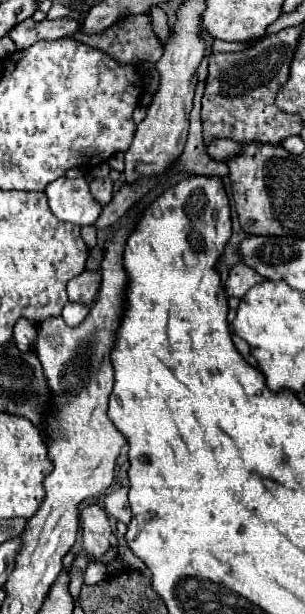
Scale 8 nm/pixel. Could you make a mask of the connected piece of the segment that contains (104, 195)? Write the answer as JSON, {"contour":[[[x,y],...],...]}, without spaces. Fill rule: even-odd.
{"contour":[[[105,177],[105,179],[91,179],[89,181],[89,189],[93,193],[93,197],[101,203],[101,205],[107,205],[113,197],[113,179],[111,177]]]}

